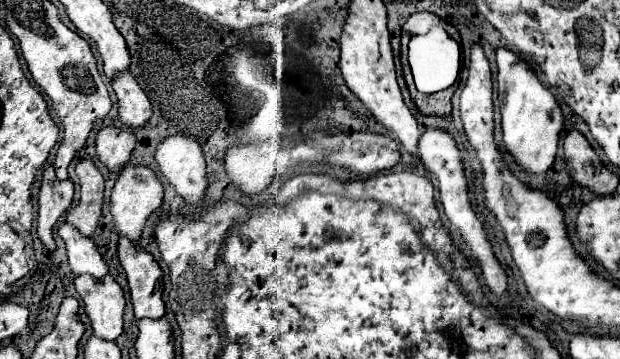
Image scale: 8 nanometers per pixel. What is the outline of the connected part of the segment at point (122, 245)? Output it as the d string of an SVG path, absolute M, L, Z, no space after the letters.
M125 236L117 242L119 262L125 268L127 282L131 288L131 300L135 304L137 318L161 318L165 314L163 304L163 280L161 268L151 254L147 254L137 244L131 244Z

